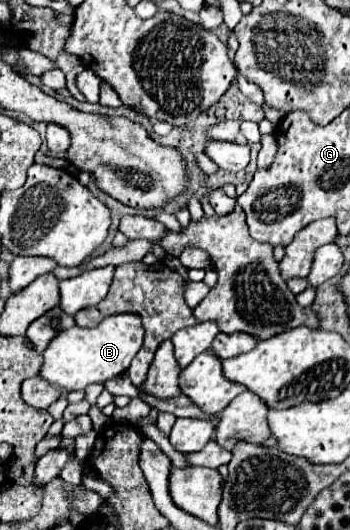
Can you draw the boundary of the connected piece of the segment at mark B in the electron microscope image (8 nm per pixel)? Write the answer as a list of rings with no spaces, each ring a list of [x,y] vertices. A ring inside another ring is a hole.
[[[130,313],[112,315],[92,329],[74,325],[72,329],[66,329],[56,335],[56,339],[52,339],[52,343],[44,349],[44,361],[38,375],[46,383],[66,391],[86,389],[92,383],[106,383],[108,379],[122,375],[130,367],[130,361],[142,349],[142,339],[142,321],[138,315]]]

